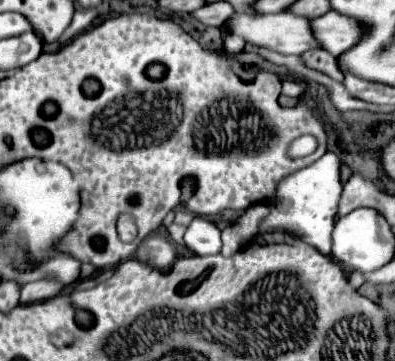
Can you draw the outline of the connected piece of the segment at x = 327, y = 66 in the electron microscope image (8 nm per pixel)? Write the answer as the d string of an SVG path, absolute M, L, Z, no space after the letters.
M314 56L314 58L306 58L304 64L306 64L308 68L312 68L312 70L318 70L318 72L330 76L330 78L336 80L336 82L342 82L342 80L344 80L342 72L336 68L336 58L330 60L328 56Z

